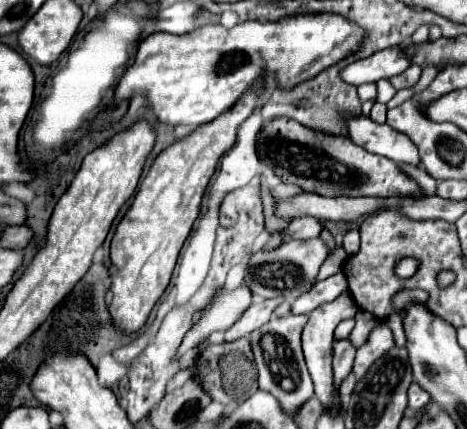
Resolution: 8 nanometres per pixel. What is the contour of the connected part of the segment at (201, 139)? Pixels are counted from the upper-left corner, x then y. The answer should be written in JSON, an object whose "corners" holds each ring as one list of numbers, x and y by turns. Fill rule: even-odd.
{"corners":[[257,84,237,102,237,106,233,106,233,110,221,114,215,122,199,126,183,140,177,140,175,144,165,148,155,158,153,166,149,168,149,174,141,182,129,212,119,222,111,240,111,262,119,268,119,272,111,278,113,302,109,312,115,318,115,326,119,326,123,332,131,334,139,330,145,324,159,296,165,292,179,250,187,240,193,222,199,216,201,200,215,172,215,166,219,158,233,148,237,128,253,112,255,100,261,90,263,86]]}

